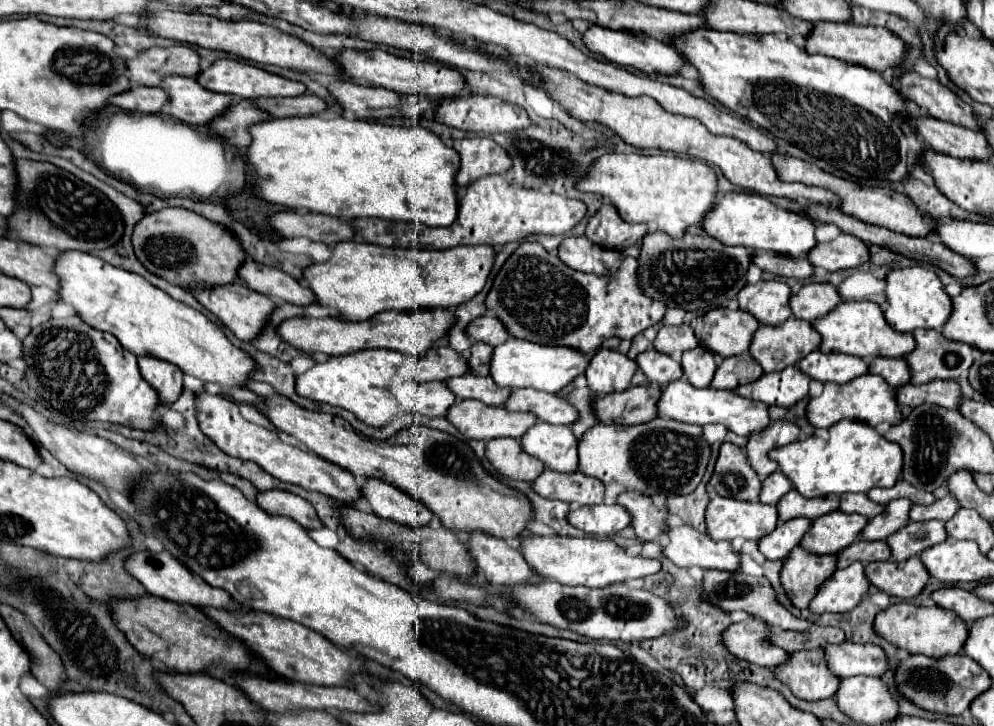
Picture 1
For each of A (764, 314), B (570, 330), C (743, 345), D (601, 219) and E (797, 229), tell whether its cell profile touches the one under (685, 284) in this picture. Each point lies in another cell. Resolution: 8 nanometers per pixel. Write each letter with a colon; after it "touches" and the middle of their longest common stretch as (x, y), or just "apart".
A: touches (740, 290)
B: touches (642, 290)
C: touches (715, 308)
D: touches (645, 236)
E: touches (724, 242)

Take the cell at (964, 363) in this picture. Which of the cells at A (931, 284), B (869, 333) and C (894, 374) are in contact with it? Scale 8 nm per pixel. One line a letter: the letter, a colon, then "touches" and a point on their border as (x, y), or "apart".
A: touches (927, 328)
B: touches (915, 345)
C: touches (909, 369)

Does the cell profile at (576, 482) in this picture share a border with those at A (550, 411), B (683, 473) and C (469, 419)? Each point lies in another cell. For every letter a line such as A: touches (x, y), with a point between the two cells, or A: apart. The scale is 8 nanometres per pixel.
A: apart
B: touches (592, 476)
C: apart

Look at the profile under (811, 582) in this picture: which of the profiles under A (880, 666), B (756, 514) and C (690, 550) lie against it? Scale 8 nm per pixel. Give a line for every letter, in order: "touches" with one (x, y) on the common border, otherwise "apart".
A: apart
B: apart
C: apart

